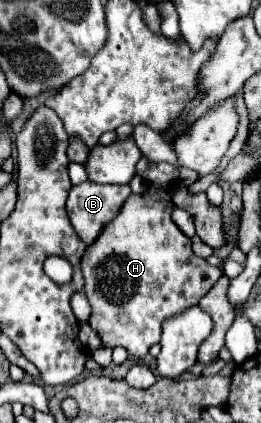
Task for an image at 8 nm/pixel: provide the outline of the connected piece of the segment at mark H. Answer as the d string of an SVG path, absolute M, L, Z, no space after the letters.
M148 186L144 194L130 194L122 206L122 212L102 230L98 240L88 246L82 258L82 274L86 280L84 288L92 306L88 324L100 336L104 346L122 346L134 358L144 358L150 346L160 342L162 322L166 318L196 306L222 276L220 268L210 266L206 258L200 258L192 252L190 238L172 220L172 210L172 190L166 186Z

